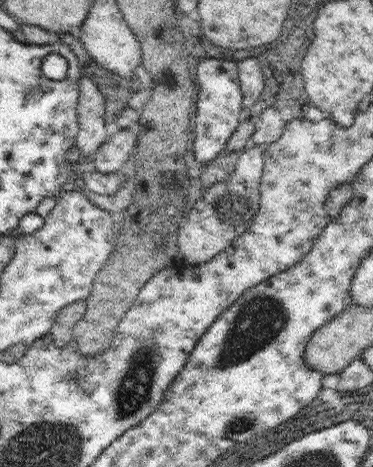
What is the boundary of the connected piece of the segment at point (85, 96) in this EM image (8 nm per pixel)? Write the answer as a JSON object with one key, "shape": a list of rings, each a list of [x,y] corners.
{"shape":[[[85,75],[79,79],[79,101],[77,114],[79,133],[76,146],[82,158],[87,154],[95,154],[108,138],[108,128],[105,122],[106,102],[99,87]]]}

